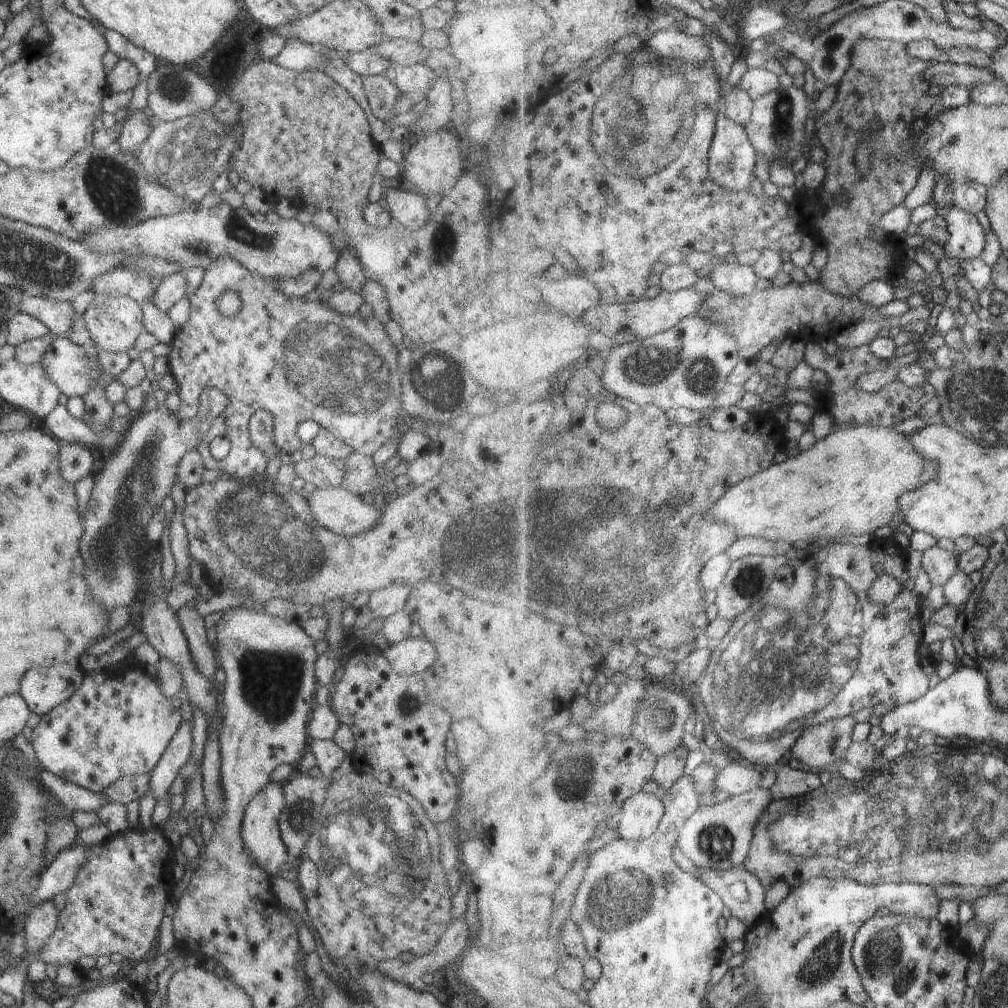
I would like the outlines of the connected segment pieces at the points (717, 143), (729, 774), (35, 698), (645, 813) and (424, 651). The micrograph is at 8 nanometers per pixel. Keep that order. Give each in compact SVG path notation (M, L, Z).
M724 103L717 120L716 138L714 138L714 144L710 150L710 174L712 174L712 180L718 182L720 186L724 186L728 190L744 192L754 184L754 180L757 178L757 148L752 144L746 127L730 118L726 110L728 110L728 106Z
M734 761L722 769L720 776L716 778L716 786L722 792L728 792L733 798L740 798L744 793L760 788L763 771L746 762Z
M77 659L48 668L32 668L24 674L19 695L32 712L45 714L70 700L85 675Z
M642 792L626 802L619 817L618 836L626 840L649 839L666 816L662 793Z
M409 637L383 651L390 668L402 676L423 674L438 659L438 650L423 637Z

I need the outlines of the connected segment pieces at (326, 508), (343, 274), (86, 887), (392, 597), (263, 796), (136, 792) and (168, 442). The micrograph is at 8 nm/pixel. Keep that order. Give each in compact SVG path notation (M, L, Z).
M343 485L332 488L316 489L314 492L305 493L306 502L310 506L310 512L312 512L312 518L322 524L324 528L332 530L334 534L338 536L351 537L360 536L368 530L372 530L380 516L382 516L383 506L377 508L374 502L368 504L364 502L362 496L356 496L352 494L350 490L346 490Z
M342 248L333 269L336 271L338 280L340 280L337 286L339 289L348 288L352 292L359 292L364 288L367 278L364 266L362 266L360 258L356 258L352 248Z
M152 827L150 829L137 828L128 829L124 834L113 835L106 838L104 841L98 844L90 845L88 848L88 854L86 854L86 864L80 868L78 872L78 878L74 880L74 884L64 891L64 896L66 896L66 906L61 908L58 913L58 922L52 936L46 940L44 948L40 950L39 959L42 960L46 965L52 964L56 968L59 966L75 965L80 958L88 956L88 958L94 958L99 956L110 956L110 954L120 954L122 958L129 960L131 965L139 961L147 960L153 953L155 949L155 943L158 936L159 926L164 918L164 909L168 908L168 892L172 888L170 880L172 880L173 865L177 861L177 853L175 849L168 843L166 834L163 829L158 827Z
M390 586L370 594L370 602L365 607L372 612L375 620L389 617L398 611L403 611L408 600L408 586Z
M285 781L268 782L266 788L262 788L254 798L248 803L245 808L241 826L241 839L245 850L256 860L256 864L260 868L264 868L264 872L268 874L269 878L273 878L280 872L280 868L288 862L290 856L286 845L282 842L279 830L278 818L284 810L284 788Z
M149 774L122 776L112 783L102 794L107 803L120 803L126 807L128 802L139 800L149 791Z
M166 404L142 410L124 433L122 441L111 450L103 470L94 476L94 487L83 518L80 556L86 564L86 584L92 598L112 612L124 606L129 608L143 594L145 580L154 566L152 557L159 541L148 540L148 522L158 507L168 507L169 490L178 481L178 462L184 454L196 451L202 438L208 434L206 418L199 416L186 422L176 418Z

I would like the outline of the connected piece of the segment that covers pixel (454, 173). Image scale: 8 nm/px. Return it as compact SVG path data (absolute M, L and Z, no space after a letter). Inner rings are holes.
M446 130L428 134L426 138L416 142L407 151L404 153L401 174L416 188L420 188L428 199L432 194L438 194L438 196L446 194L446 188L452 188L458 182L458 176L462 176L462 158L460 158L460 150L458 150L458 142Z

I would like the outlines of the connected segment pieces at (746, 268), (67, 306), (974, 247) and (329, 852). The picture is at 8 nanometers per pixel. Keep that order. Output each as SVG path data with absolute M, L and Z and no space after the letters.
M738 261L714 262L708 277L716 290L734 294L734 296L752 296L760 282L752 265L740 264Z
M44 296L26 297L18 302L18 313L29 314L43 322L53 334L67 337L74 324L74 308L70 301L56 302Z
M956 202L944 208L936 204L936 209L938 214L944 216L952 233L952 239L943 247L942 255L958 263L981 258L988 238L984 226L980 224L980 218L960 208Z
M346 767L335 774L327 790L325 811L322 813L322 818L315 823L314 834L308 836L306 848L303 850L303 857L310 858L314 862L314 866L319 869L318 888L308 892L304 897L308 916L310 916L312 926L314 926L314 930L318 931L318 936L320 936L320 940L323 940L324 948L327 949L331 958L340 958L347 966L348 971L351 971L356 968L356 964L372 968L387 959L398 959L402 952L410 952L414 956L430 954L452 921L451 899L453 895L442 866L440 849L441 842L436 824L428 818L424 807L413 796L410 796L410 793L380 782L372 773L358 773Z

